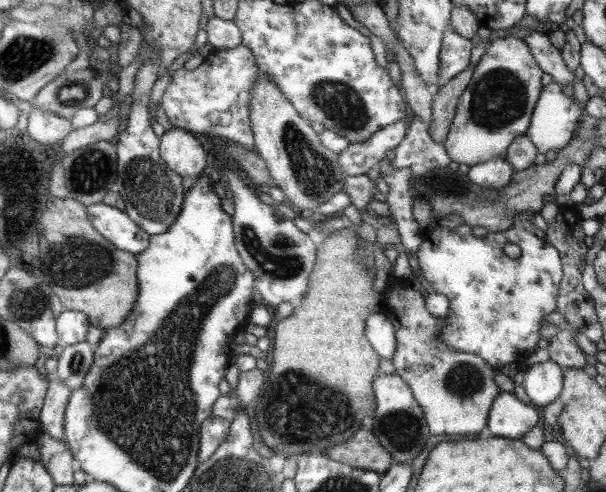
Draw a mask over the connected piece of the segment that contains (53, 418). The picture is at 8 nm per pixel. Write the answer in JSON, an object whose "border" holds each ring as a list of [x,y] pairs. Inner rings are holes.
{"border":[[[51,377],[51,387],[46,395],[46,403],[41,413],[42,429],[49,432],[53,438],[61,440],[69,452],[71,447],[65,441],[65,408],[71,397],[72,391],[67,384],[57,377]]]}

